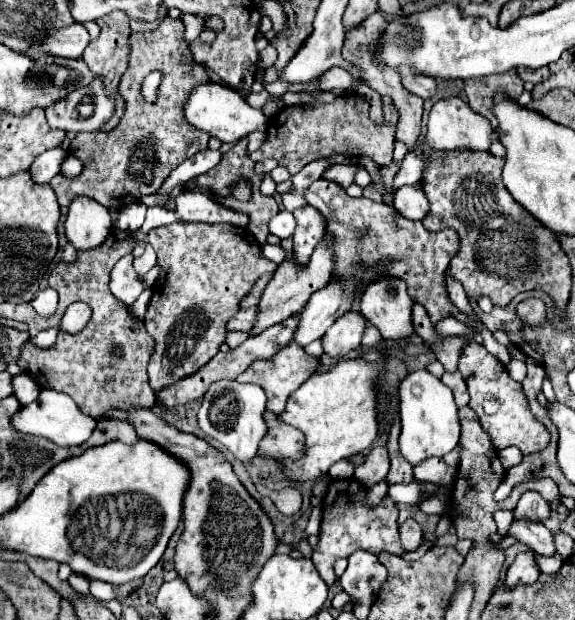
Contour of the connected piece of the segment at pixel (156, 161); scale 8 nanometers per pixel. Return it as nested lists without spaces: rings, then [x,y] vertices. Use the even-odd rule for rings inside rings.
[[[164,17],[158,29],[130,35],[128,69],[120,81],[120,93],[126,101],[126,111],[114,131],[78,133],[72,139],[70,153],[84,163],[84,169],[72,179],[60,177],[62,181],[50,181],[50,187],[54,189],[62,207],[68,207],[76,197],[84,195],[96,199],[108,209],[122,209],[124,205],[139,202],[144,195],[154,195],[172,169],[198,151],[208,149],[208,133],[190,127],[182,113],[184,101],[188,101],[192,87],[210,81],[206,69],[202,65],[188,63],[188,59],[190,51],[188,43],[184,41],[184,23],[180,19]],[[152,69],[160,69],[164,73],[164,81],[158,89],[158,101],[146,103],[140,97],[140,85]]]

